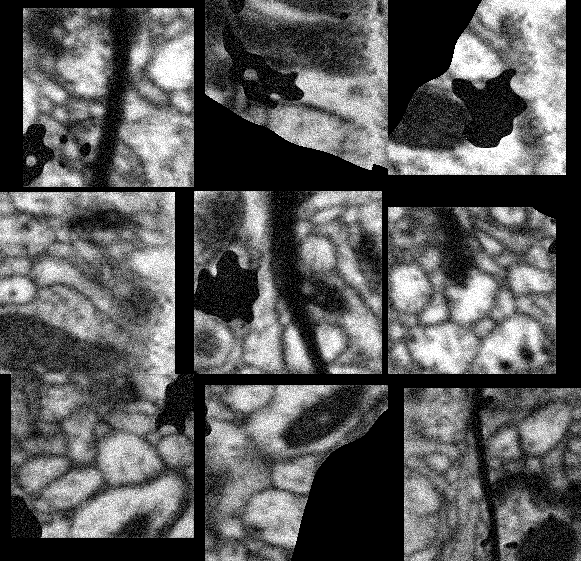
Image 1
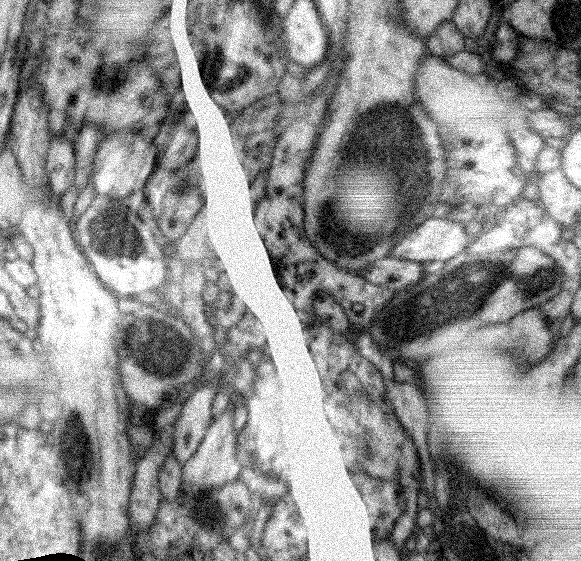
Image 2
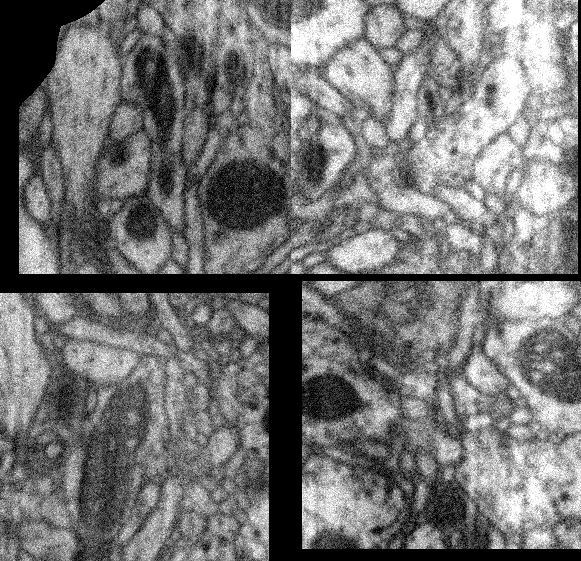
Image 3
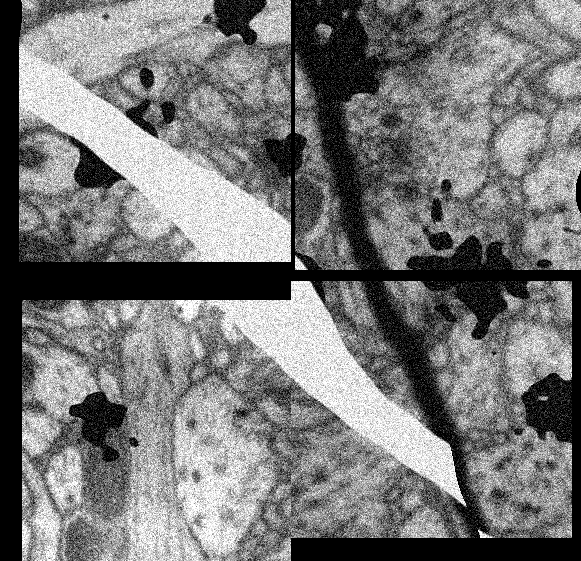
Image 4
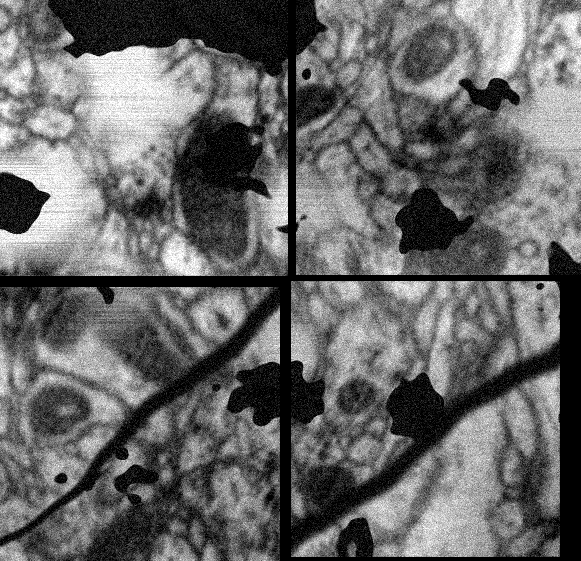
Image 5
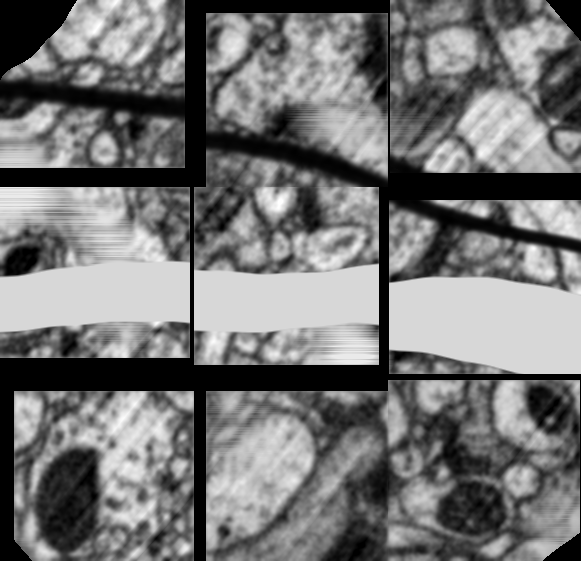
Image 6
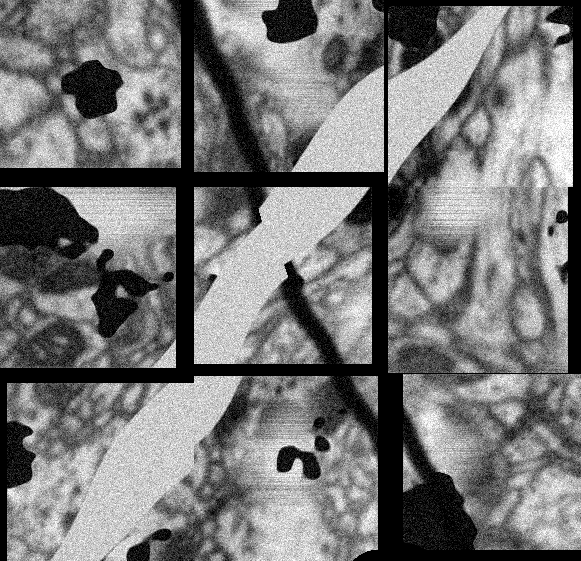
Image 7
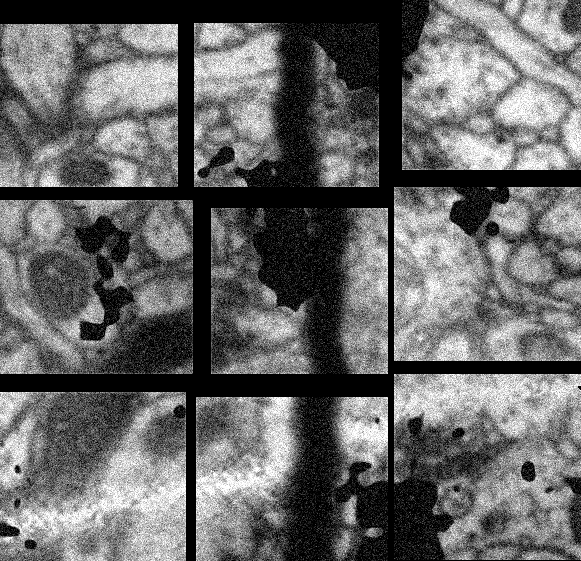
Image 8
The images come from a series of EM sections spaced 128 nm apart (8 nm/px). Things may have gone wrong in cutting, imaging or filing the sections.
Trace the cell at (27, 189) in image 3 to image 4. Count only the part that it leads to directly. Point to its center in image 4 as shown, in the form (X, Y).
(23, 218)

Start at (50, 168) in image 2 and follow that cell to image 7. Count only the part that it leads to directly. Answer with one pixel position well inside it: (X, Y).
(477, 130)

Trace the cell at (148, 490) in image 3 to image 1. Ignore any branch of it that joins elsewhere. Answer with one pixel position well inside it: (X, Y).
(18, 289)

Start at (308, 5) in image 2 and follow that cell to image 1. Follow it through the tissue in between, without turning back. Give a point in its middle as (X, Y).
(245, 397)

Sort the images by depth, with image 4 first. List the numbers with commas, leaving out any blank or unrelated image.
4, 6, 8, 1, 3, 7, 5, 2

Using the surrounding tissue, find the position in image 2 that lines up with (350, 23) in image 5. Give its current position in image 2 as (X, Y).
(220, 304)

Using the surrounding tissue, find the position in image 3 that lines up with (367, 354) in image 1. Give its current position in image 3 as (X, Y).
(131, 75)

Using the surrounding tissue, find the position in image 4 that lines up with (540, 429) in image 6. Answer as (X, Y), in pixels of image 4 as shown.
(41, 171)

